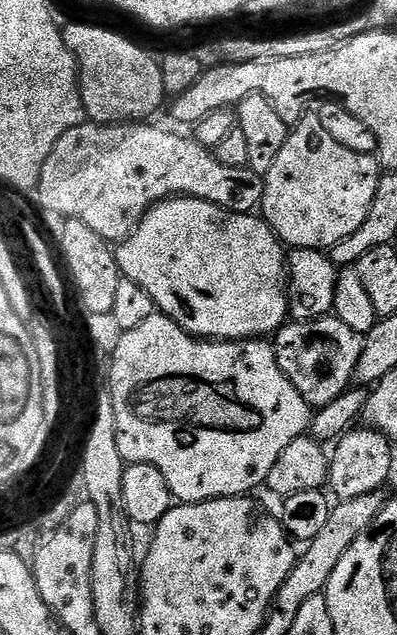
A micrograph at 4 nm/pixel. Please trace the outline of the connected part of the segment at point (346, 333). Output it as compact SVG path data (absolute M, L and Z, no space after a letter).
M327 315L315 321L291 320L273 334L272 344L280 371L288 375L292 387L304 395L309 405L320 410L351 388L363 340L363 334L340 323L338 317Z

